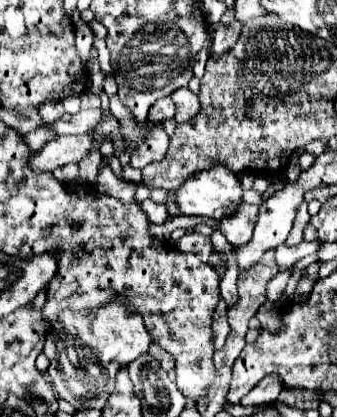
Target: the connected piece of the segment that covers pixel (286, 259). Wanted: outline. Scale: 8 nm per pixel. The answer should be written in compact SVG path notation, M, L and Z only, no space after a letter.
M303 240L297 246L285 246L285 244L281 244L281 246L277 246L275 258L277 258L277 264L279 264L281 270L289 270L297 260L305 258L307 254L317 252L319 248L321 248L321 242L319 240L313 240L313 242Z

